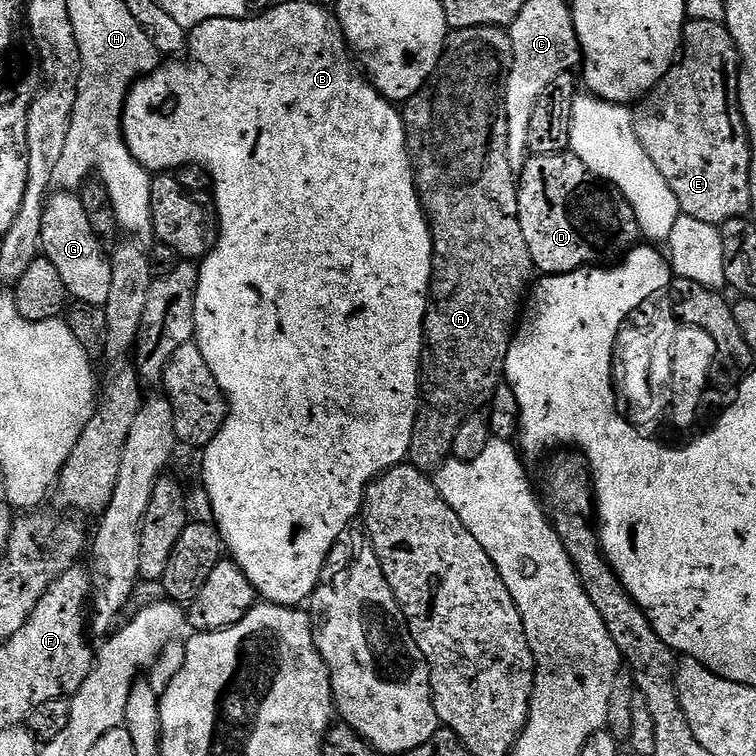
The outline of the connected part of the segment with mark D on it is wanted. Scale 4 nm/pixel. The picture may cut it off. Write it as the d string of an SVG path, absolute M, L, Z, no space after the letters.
M571 150L529 155L523 168L519 169L516 193L522 238L526 238L526 246L530 246L532 267L537 273L557 276L563 272L596 266L623 257L632 251L639 241L636 239L641 239L640 223L634 214L634 206L626 202L617 188L606 187L604 181L595 176Z

